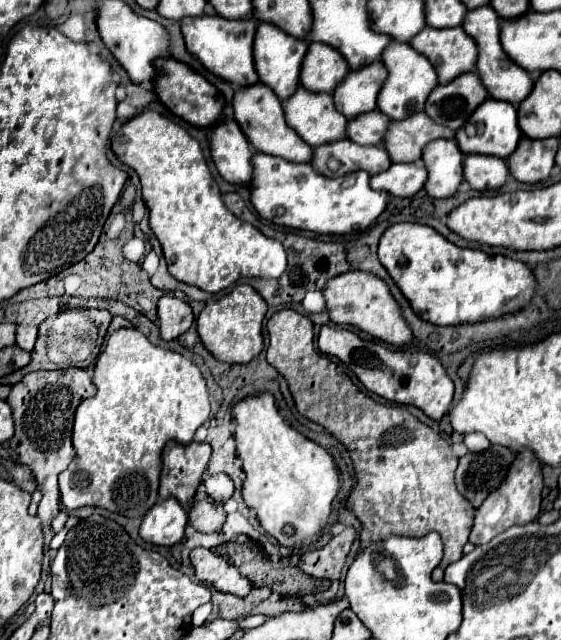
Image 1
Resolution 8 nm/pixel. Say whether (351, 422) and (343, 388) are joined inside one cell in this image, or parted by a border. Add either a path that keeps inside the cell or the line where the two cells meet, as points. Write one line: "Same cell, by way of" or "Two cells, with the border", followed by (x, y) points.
Same cell, by way of (351, 394)

